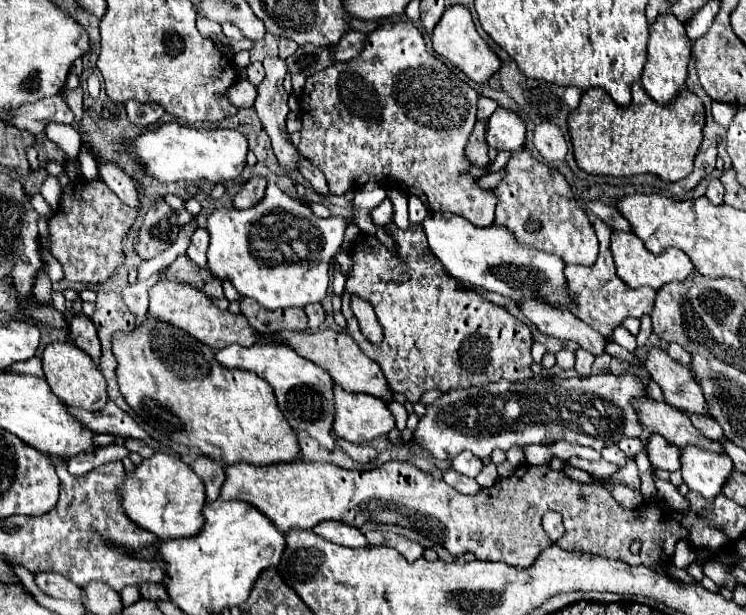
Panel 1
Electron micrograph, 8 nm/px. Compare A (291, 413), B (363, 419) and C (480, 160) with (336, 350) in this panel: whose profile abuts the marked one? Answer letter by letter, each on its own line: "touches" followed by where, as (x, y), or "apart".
A: touches (309, 360)
B: touches (360, 392)
C: apart

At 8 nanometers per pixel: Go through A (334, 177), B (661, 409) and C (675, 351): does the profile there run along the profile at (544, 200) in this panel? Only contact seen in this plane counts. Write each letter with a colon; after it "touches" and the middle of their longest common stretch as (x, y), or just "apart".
A: touches (495, 206)
B: apart
C: apart

